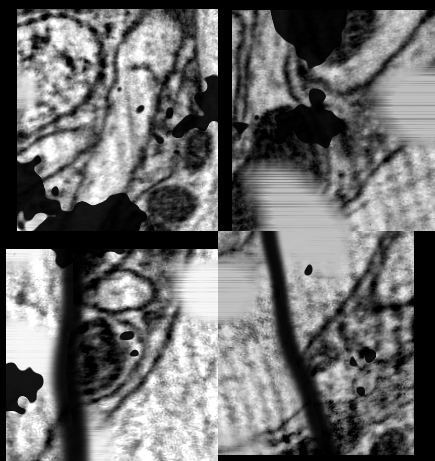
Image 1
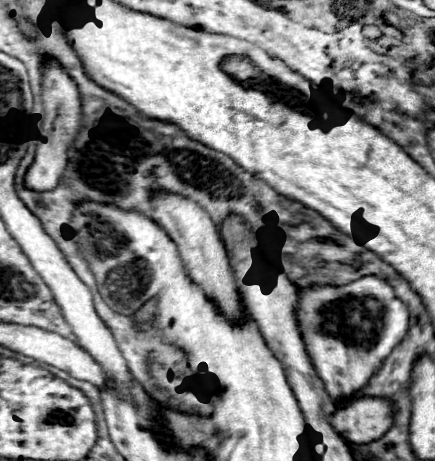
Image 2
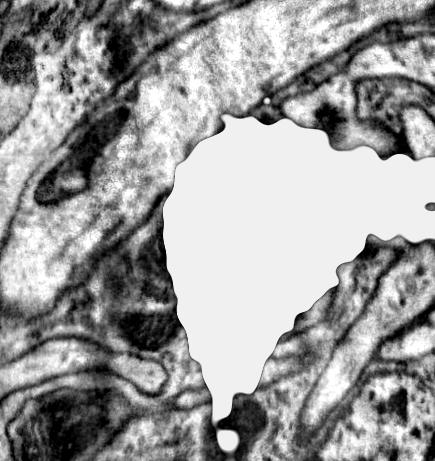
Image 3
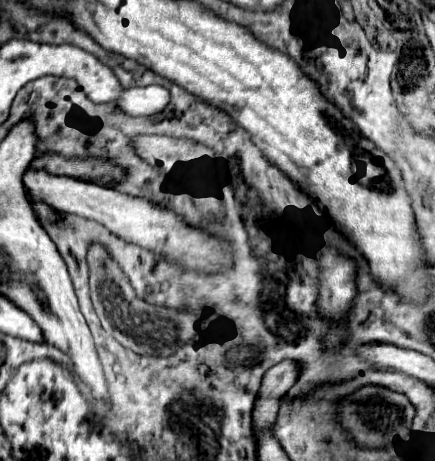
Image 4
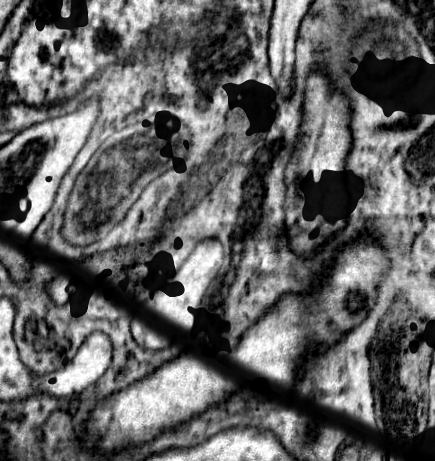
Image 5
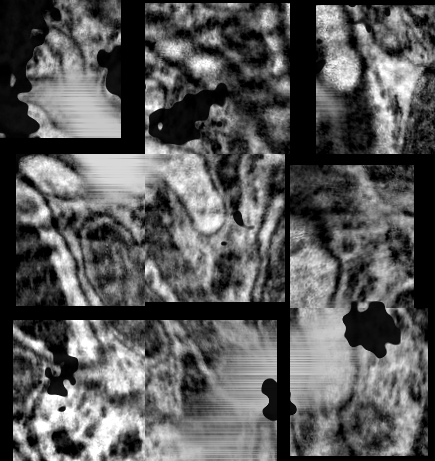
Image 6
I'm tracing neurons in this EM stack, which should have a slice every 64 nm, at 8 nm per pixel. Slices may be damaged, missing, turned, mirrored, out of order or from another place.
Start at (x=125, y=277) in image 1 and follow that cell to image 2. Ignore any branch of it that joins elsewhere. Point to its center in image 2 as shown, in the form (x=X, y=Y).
(x=363, y=421)

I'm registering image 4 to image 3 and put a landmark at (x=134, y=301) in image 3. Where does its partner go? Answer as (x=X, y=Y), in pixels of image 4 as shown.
(x=322, y=297)

